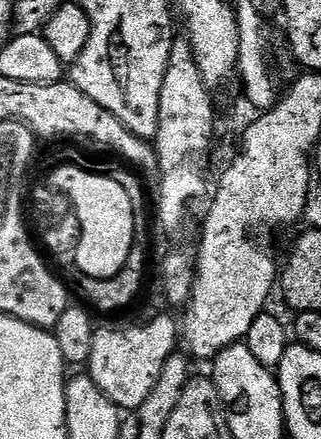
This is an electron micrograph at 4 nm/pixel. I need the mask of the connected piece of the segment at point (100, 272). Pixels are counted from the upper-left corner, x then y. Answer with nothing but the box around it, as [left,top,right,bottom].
[58,164,134,281]

